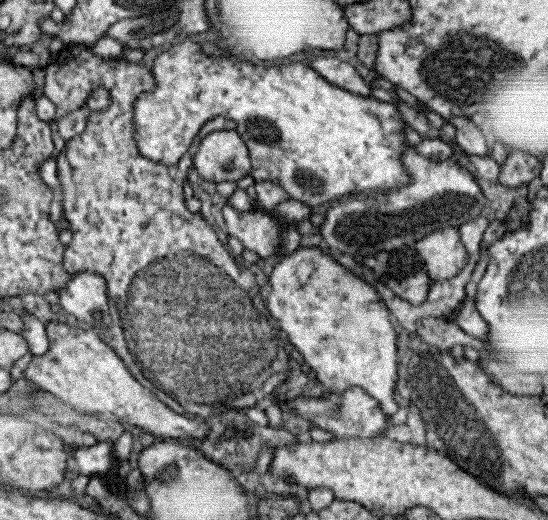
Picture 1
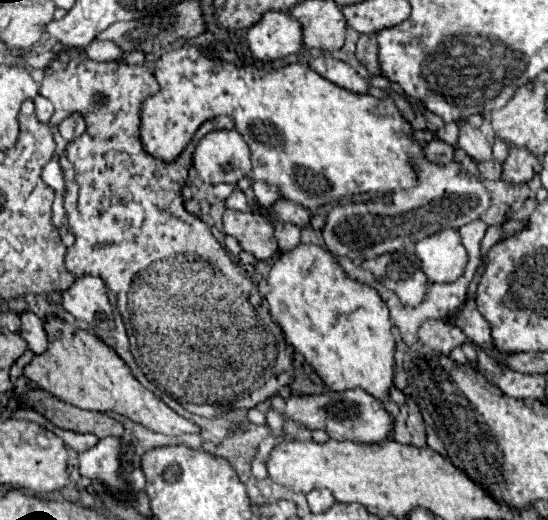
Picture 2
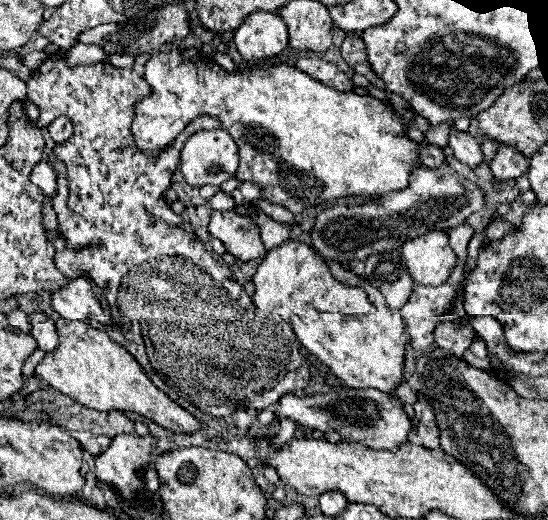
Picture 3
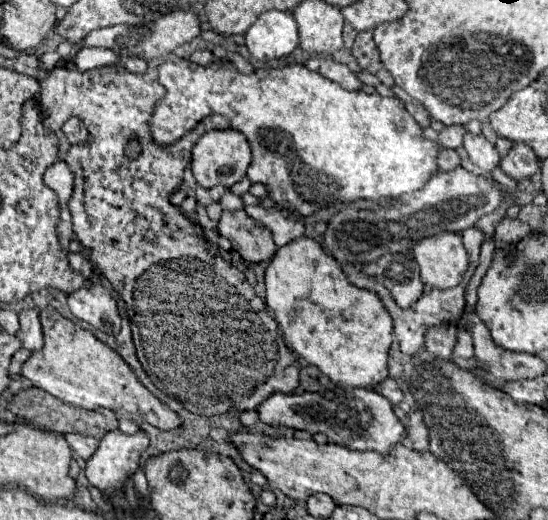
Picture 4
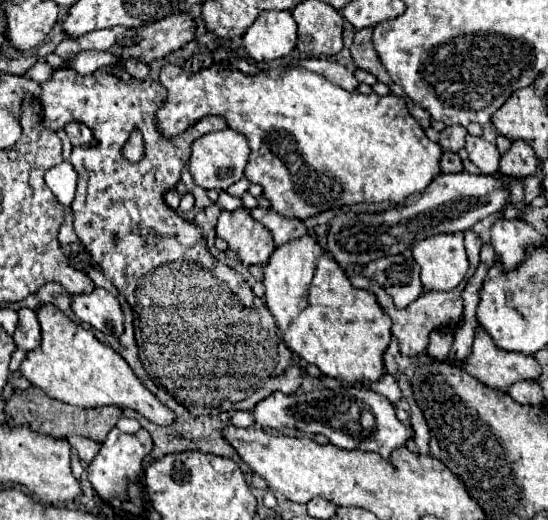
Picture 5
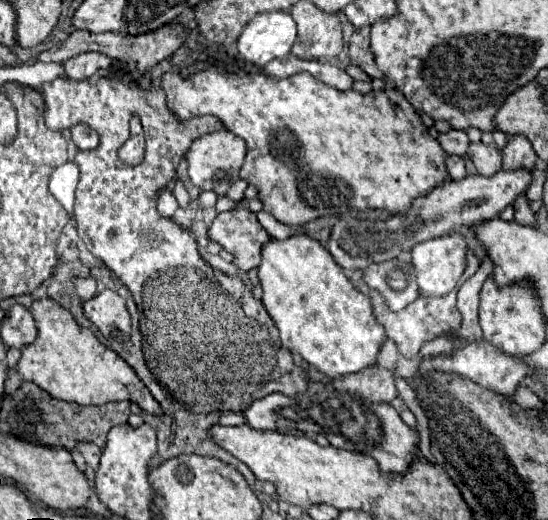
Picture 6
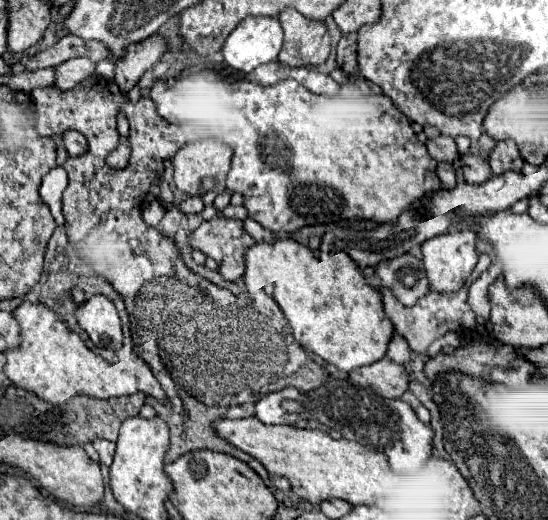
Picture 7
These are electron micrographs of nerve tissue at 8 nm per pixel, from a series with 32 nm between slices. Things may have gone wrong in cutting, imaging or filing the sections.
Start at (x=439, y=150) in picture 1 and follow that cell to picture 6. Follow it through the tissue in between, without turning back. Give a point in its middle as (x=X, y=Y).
(x=456, y=168)

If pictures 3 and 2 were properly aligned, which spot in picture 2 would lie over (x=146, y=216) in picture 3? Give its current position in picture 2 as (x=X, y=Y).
(x=158, y=216)

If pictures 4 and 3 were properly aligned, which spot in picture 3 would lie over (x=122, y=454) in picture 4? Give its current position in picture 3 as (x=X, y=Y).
(x=134, y=454)

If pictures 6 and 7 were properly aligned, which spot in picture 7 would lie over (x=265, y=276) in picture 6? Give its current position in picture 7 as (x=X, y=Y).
(x=253, y=282)

